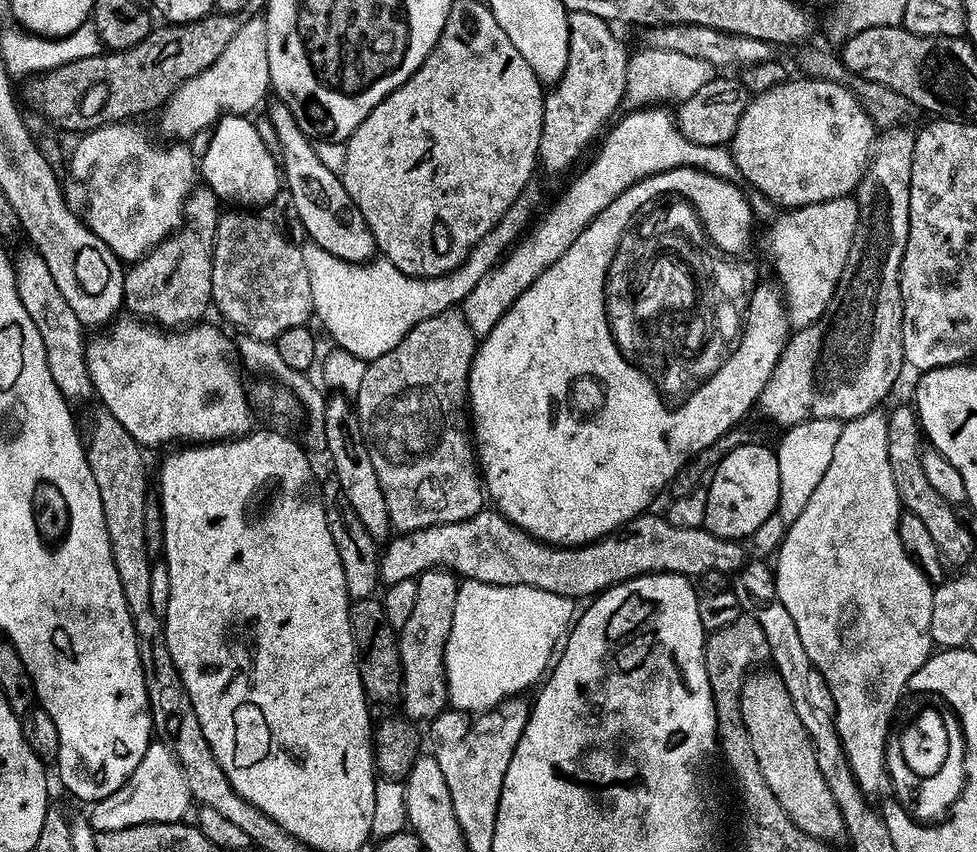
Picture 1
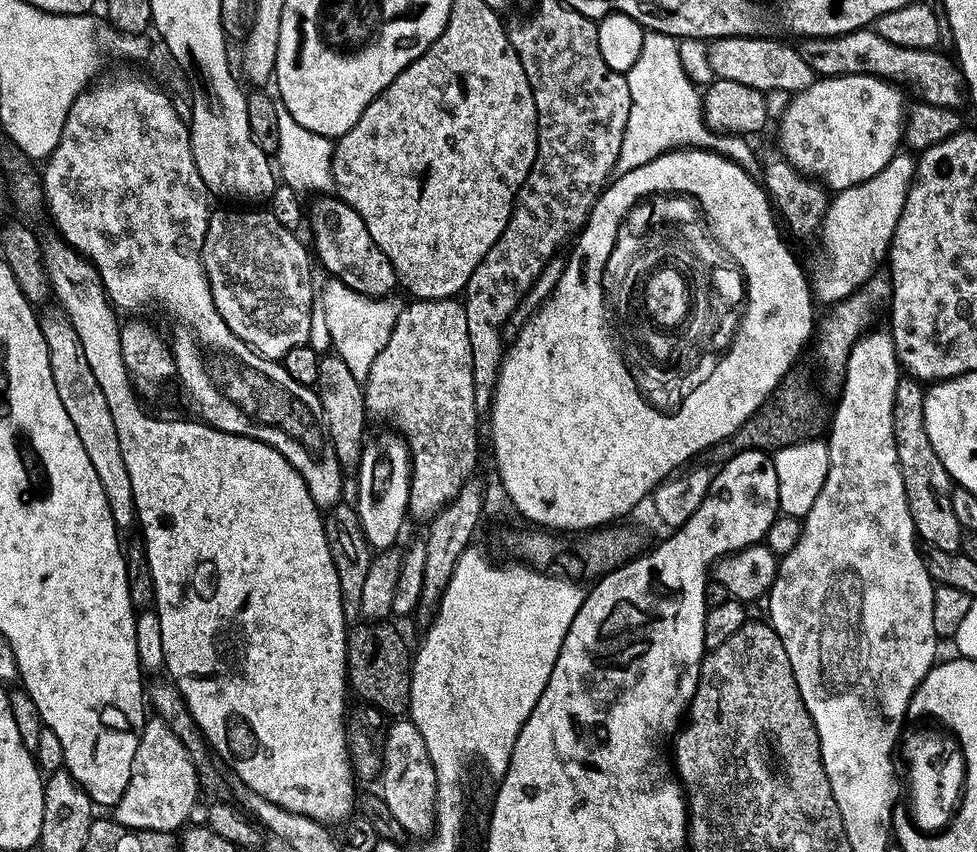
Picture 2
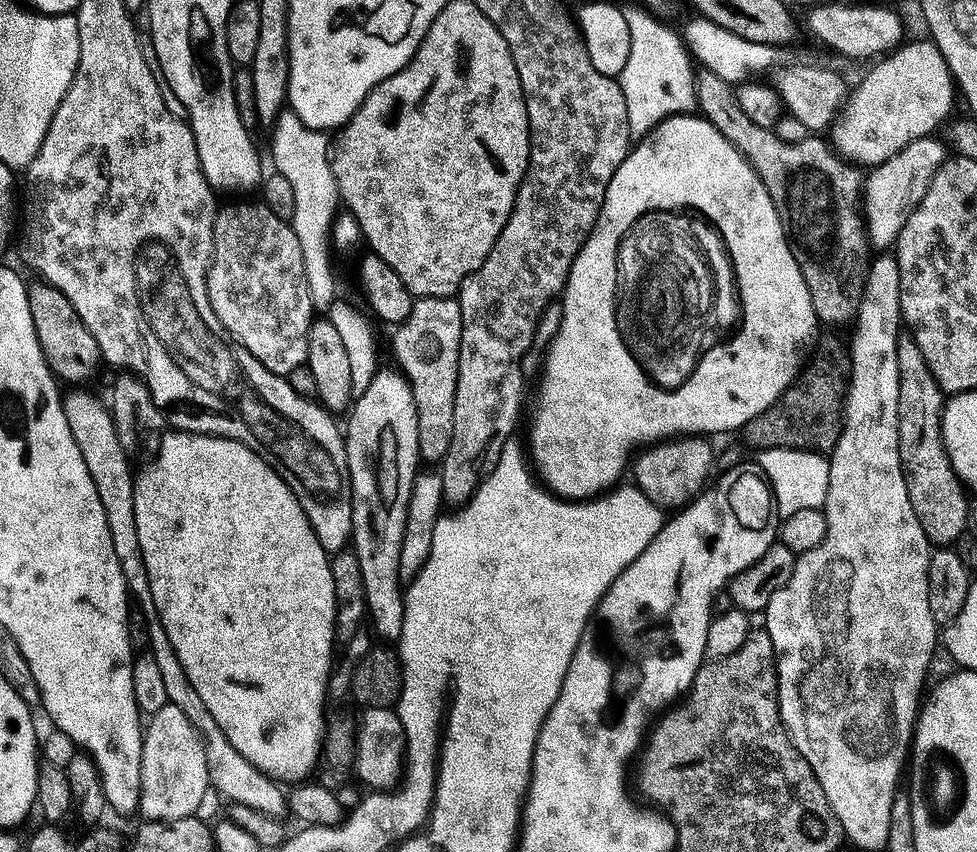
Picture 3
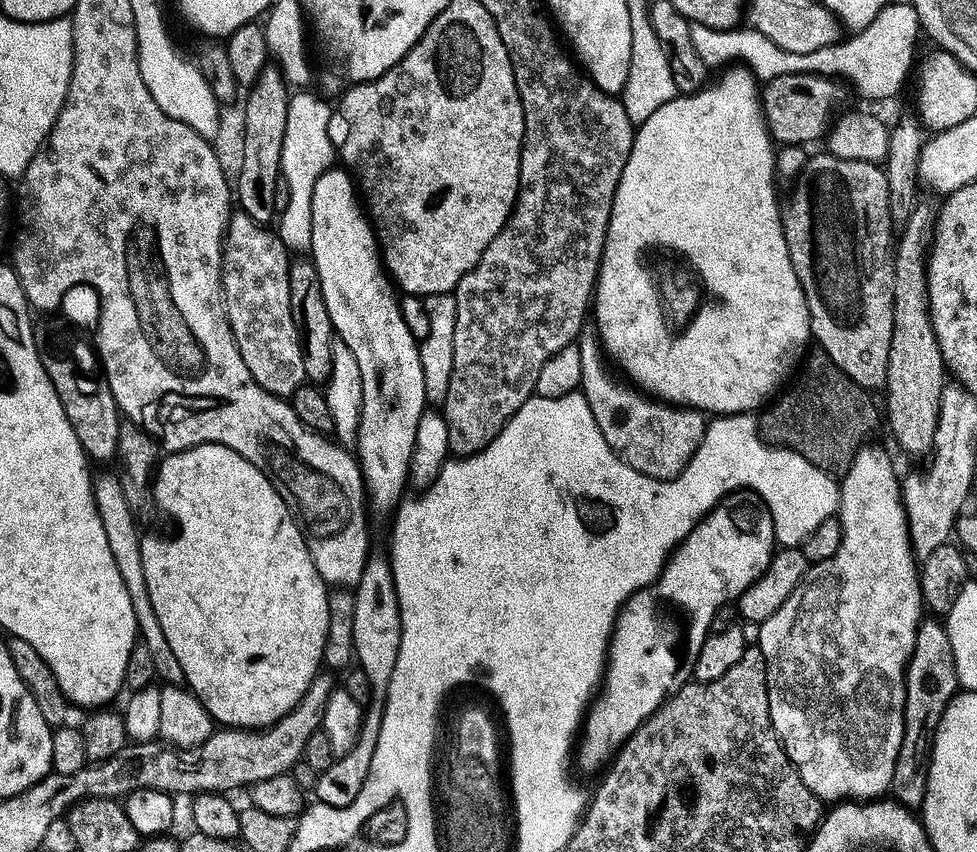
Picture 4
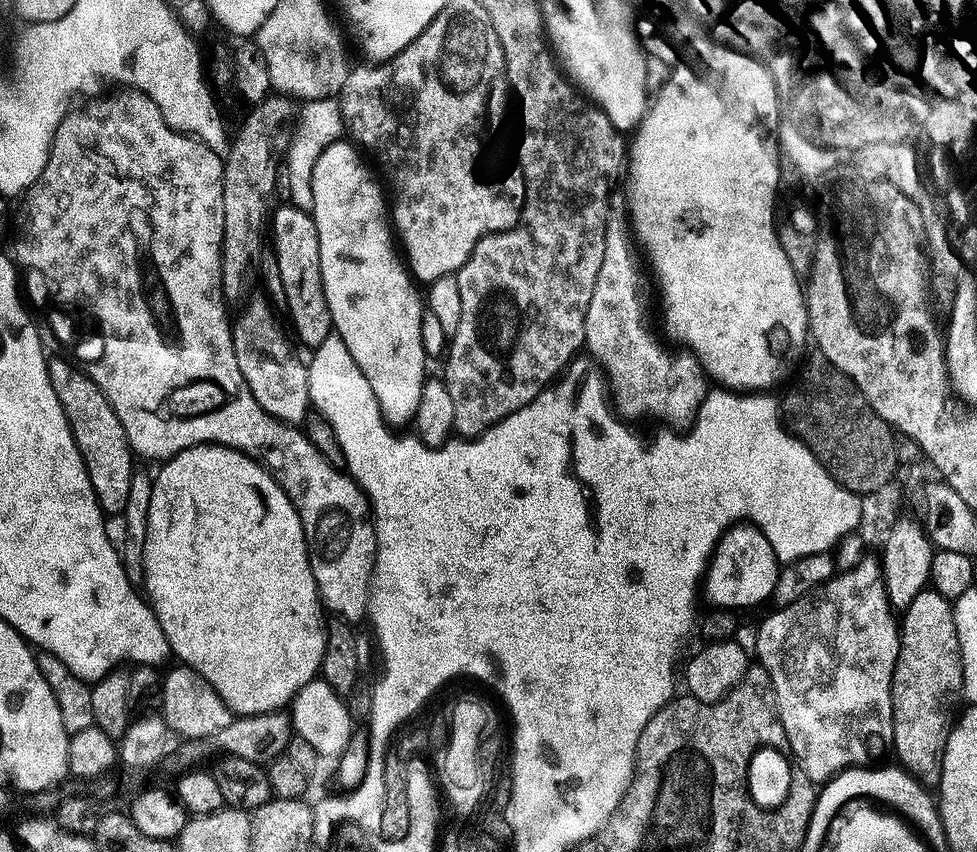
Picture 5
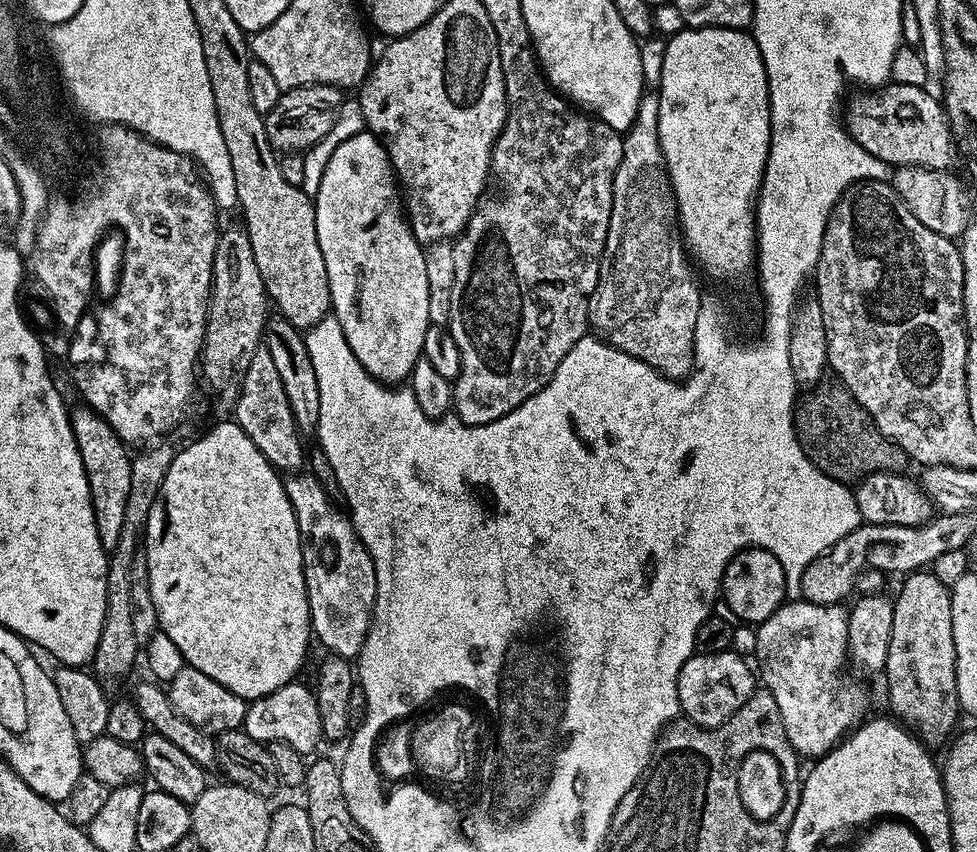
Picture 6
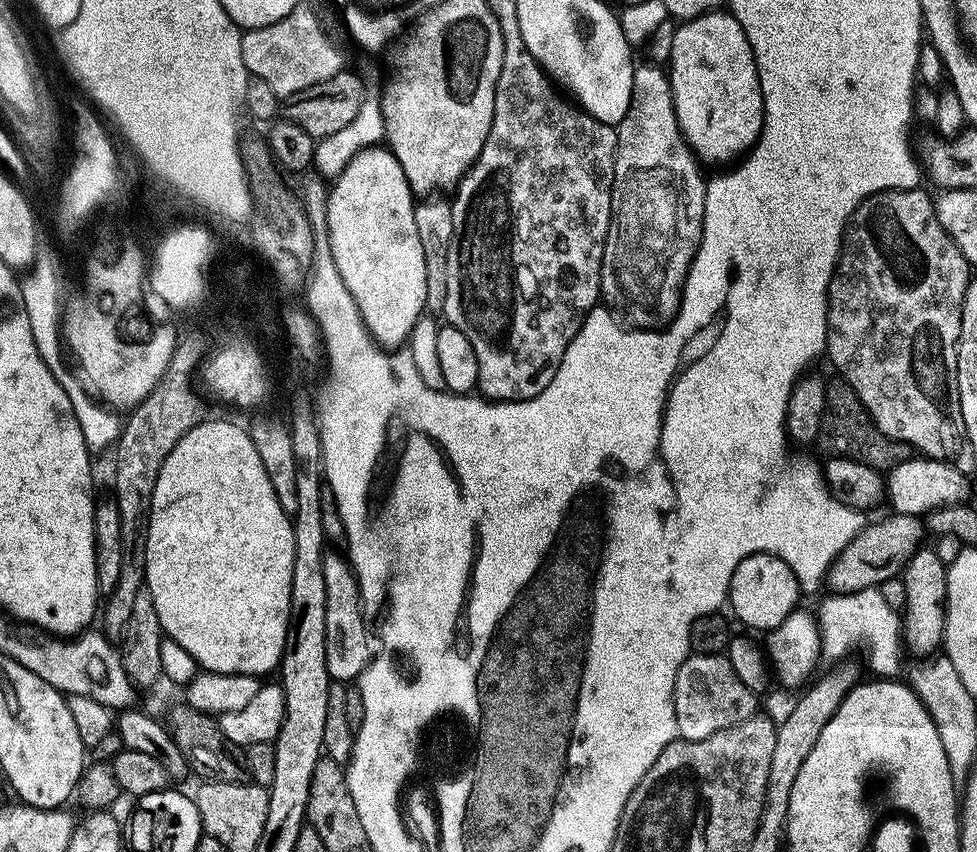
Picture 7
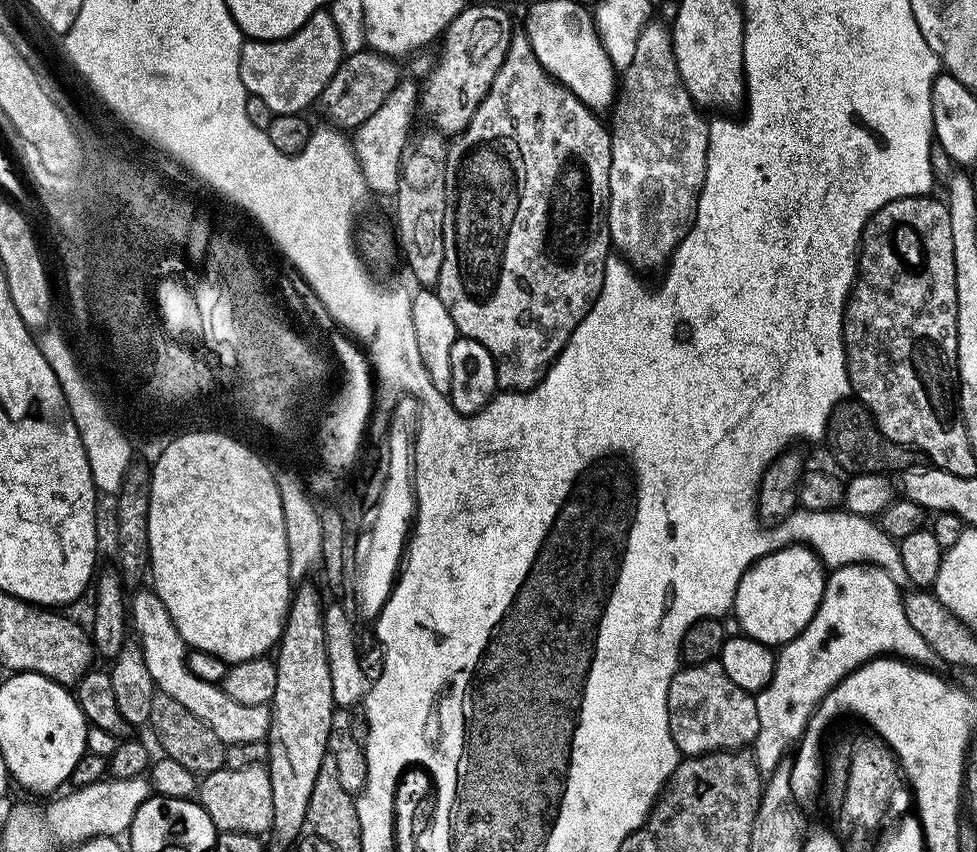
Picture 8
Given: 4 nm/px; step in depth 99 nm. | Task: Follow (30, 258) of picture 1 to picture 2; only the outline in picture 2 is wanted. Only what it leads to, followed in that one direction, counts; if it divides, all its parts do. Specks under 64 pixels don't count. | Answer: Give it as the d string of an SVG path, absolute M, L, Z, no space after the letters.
M50 312L41 317L41 328L43 337L46 338L47 348L50 350L51 369L54 375L54 384L58 389L58 396L62 401L62 406L66 409L66 414L70 415L70 422L78 430L78 438L82 438L82 446L86 449L86 455L90 457L90 462L94 462L94 470L98 470L98 478L106 486L112 484L130 485L130 474L126 470L126 462L122 458L122 450L118 446L118 429L114 426L114 414L110 413L110 406L107 405L106 394L102 392L102 386L91 369L90 362L87 361L86 350L82 347L81 339L77 331L67 320L67 317L60 312Z

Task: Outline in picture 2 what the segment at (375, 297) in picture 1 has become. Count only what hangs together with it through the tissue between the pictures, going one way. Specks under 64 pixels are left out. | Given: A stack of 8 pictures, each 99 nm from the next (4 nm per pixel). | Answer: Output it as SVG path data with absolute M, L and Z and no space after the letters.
M332 280L328 284L322 292L322 319L327 322L329 341L354 376L362 382L367 381L374 362L393 336L403 307L390 298L376 300L358 294L340 281Z

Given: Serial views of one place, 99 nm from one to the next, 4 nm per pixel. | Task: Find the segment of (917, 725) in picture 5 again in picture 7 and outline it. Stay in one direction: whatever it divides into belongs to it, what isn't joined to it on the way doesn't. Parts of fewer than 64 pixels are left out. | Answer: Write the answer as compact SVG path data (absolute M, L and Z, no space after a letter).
M921 547L908 567L902 573L904 593L906 594L906 608L902 612L904 625L904 642L909 653L916 658L932 658L941 651L944 644L944 627L946 626L948 607L948 570L949 565L938 558L938 554L931 547Z

